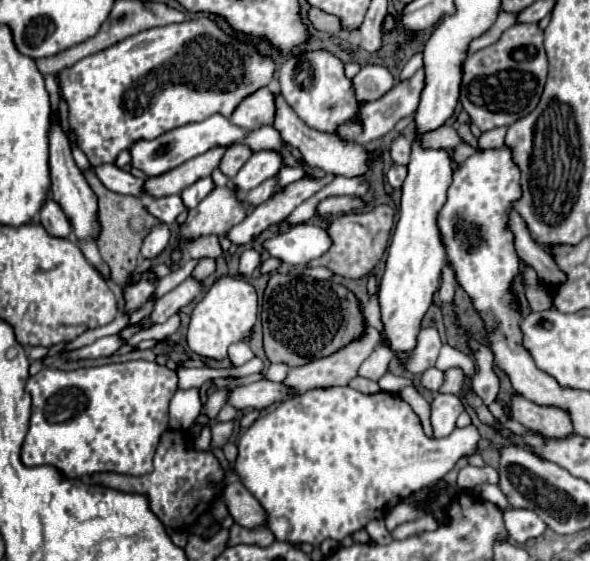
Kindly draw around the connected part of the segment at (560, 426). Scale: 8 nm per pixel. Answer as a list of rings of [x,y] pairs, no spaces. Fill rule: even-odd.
[[[520,395],[512,399],[512,419],[520,421],[526,429],[538,431],[548,437],[566,437],[568,433],[572,433],[572,421],[568,413],[556,407],[536,405]]]

